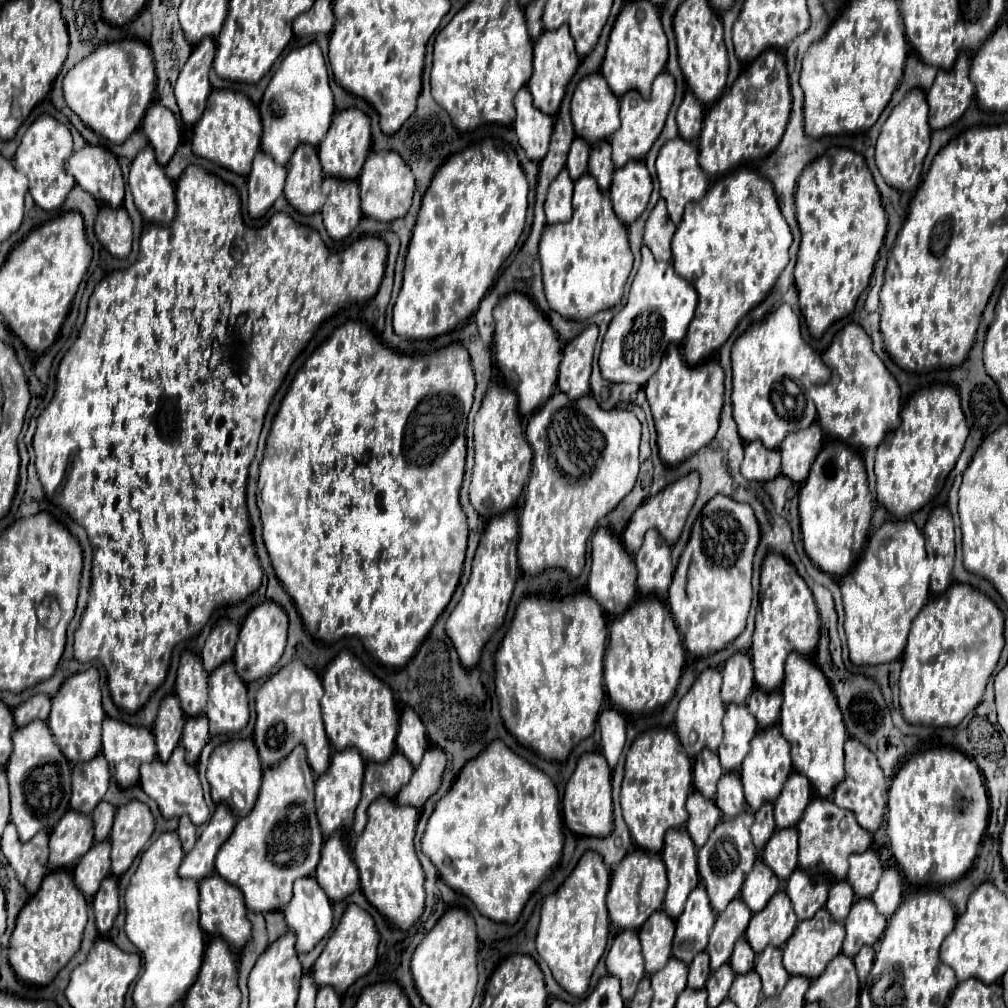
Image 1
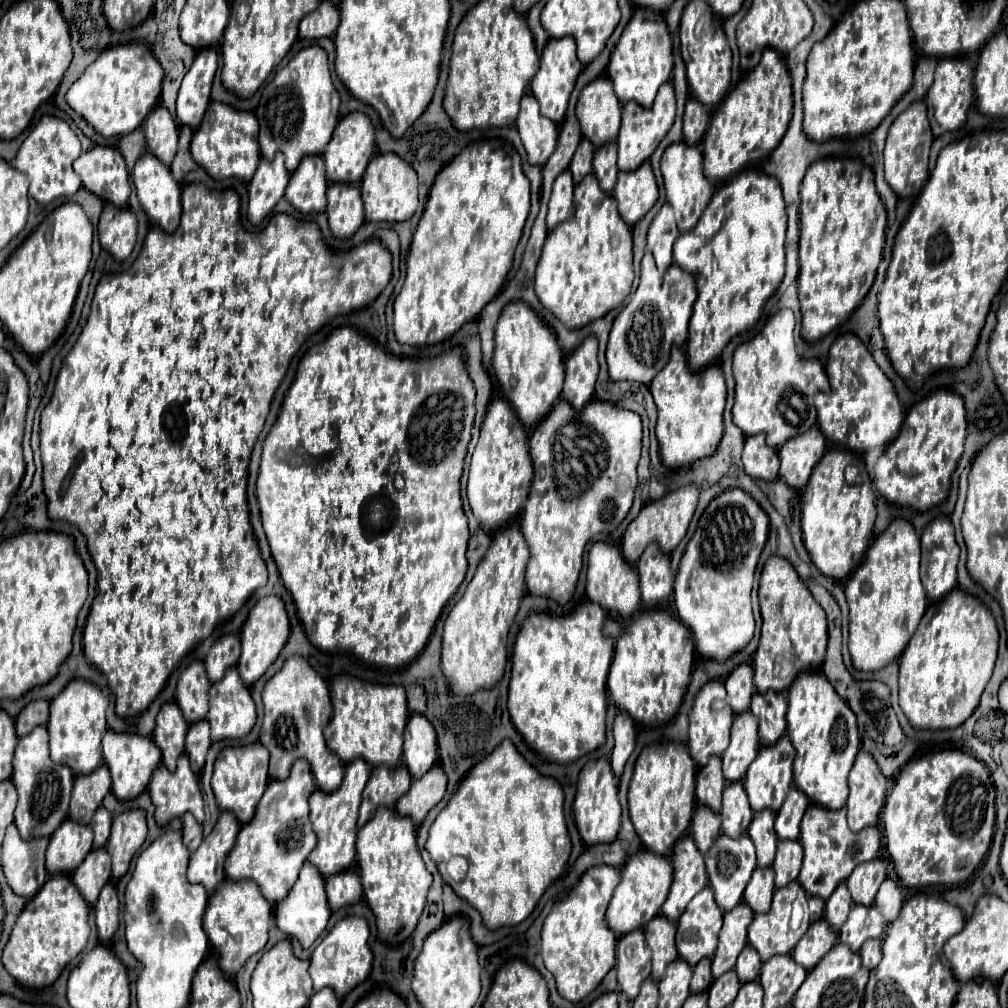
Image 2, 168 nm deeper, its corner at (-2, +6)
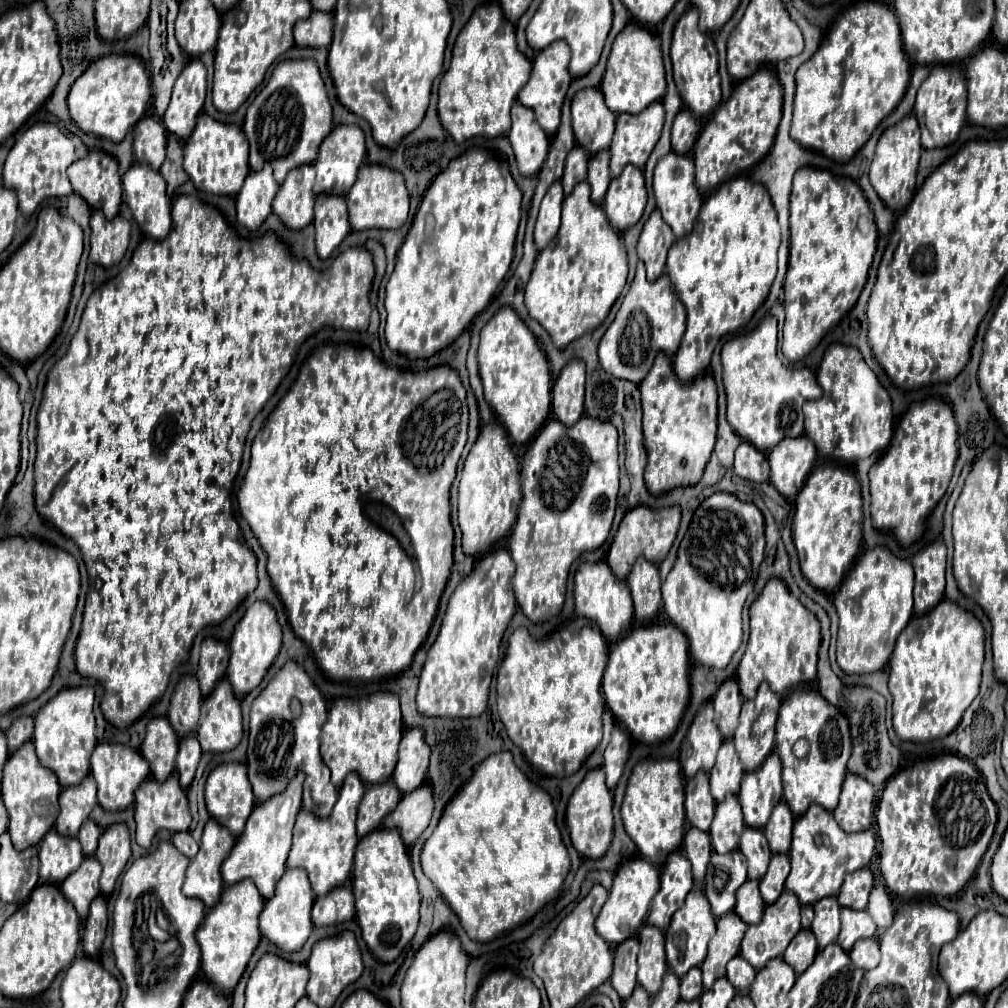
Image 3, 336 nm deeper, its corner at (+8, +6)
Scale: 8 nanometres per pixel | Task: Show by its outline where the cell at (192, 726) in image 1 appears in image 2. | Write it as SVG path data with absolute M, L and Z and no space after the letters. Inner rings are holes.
M195 722L189 726L189 732L187 732L187 738L185 738L185 750L187 750L187 756L191 760L191 768L199 774L203 764L205 764L205 756L207 756L207 750L211 746L211 738L209 738L209 726L207 722Z

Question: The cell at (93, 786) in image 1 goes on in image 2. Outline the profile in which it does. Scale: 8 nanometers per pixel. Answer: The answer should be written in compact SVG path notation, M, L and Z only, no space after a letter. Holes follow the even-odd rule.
M99 766L95 772L87 776L77 776L71 794L69 818L81 824L89 824L109 788L111 788L111 776L107 766Z

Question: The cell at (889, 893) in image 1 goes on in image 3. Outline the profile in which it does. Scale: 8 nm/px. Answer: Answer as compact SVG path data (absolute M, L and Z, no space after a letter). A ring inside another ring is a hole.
M875 886L871 890L869 896L869 904L867 904L867 912L871 914L873 922L877 924L877 928L885 930L891 922L893 922L893 904L891 904L891 896L883 886Z

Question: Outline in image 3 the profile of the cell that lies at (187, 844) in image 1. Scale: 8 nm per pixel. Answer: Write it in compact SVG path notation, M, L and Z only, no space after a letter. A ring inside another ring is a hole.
M177 832L177 834L173 834L171 842L173 842L175 848L177 848L181 854L185 854L187 858L193 858L193 856L197 854L197 850L199 850L199 844L191 838L189 832Z

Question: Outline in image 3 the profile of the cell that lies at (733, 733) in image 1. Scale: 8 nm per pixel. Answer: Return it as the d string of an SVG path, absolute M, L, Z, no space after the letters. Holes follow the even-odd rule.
M723 740L717 762L715 762L713 770L709 772L713 798L717 802L721 802L727 794L737 794L743 774L745 774L745 770L741 766L741 760L737 758L733 740Z

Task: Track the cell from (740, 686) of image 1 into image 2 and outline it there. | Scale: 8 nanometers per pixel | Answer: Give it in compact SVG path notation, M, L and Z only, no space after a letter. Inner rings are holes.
M741 664L739 668L735 668L725 680L725 688L727 688L727 704L731 706L731 710L735 714L745 712L755 694L753 668L749 664Z

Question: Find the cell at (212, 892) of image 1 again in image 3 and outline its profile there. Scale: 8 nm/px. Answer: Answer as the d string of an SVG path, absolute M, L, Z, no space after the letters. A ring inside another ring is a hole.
M241 880L237 884L225 886L219 902L207 912L201 926L195 932L195 938L201 946L201 970L207 980L217 984L219 990L231 992L239 982L245 966L261 940L259 932L259 914L263 910L263 898L259 890L249 880Z

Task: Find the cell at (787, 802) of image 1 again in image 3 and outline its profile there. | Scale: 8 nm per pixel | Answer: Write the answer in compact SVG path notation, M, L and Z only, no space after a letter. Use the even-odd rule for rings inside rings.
M781 800L781 802L773 808L771 818L769 818L767 826L763 828L763 834L765 834L765 838L769 840L771 852L775 852L775 854L777 854L777 852L783 852L783 854L789 852L793 822L795 822L793 812L791 812L789 806L785 806L785 802Z

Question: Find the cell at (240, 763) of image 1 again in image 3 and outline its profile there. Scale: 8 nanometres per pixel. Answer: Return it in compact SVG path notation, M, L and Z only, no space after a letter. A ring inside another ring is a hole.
M229 762L229 764L217 766L205 782L205 802L207 802L209 814L217 822L227 826L235 836L241 834L241 830L245 828L245 818L249 818L255 806L255 796L253 796L251 782L247 776L247 766L243 762Z

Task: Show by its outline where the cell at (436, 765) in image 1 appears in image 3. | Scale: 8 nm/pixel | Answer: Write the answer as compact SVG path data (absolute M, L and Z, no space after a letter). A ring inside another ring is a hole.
M423 784L417 790L403 794L397 808L385 816L383 826L399 828L403 842L407 846L413 846L413 842L429 826L431 814L433 814L433 790L427 784Z

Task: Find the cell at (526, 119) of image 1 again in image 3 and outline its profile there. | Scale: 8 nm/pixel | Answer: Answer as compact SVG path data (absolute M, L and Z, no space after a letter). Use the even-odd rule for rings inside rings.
M521 102L513 104L511 120L513 126L509 130L509 142L513 146L517 166L523 176L535 176L547 156L549 138L541 130L541 126L537 126L533 110L523 106Z

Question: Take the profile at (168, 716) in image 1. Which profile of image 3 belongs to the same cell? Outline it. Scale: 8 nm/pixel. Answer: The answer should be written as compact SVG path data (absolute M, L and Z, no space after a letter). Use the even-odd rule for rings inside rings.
M157 716L149 720L147 734L139 750L143 758L151 764L151 774L153 778L157 778L157 782L165 782L165 778L173 772L177 744L179 738L173 726L169 726L169 720L165 716Z

